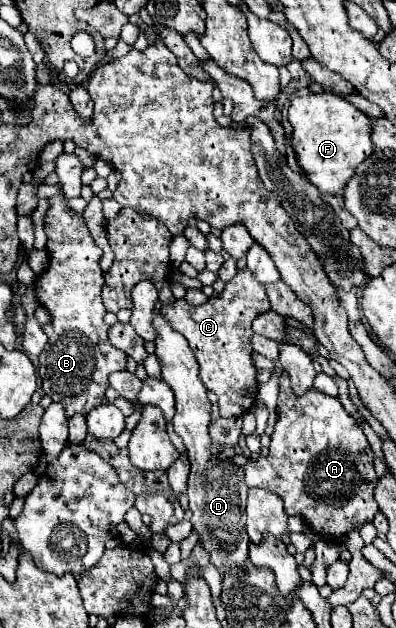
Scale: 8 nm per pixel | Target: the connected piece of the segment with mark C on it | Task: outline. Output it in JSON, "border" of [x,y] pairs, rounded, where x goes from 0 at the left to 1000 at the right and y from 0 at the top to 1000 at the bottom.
{"border":[[[624,427],[604,430],[573,449],[573,455],[568,455],[568,462],[556,468],[556,473],[548,471],[543,475],[543,471],[533,471],[508,487],[482,487],[467,478],[442,478],[432,487],[427,484],[407,484],[407,497],[427,506],[427,513],[437,516],[437,522],[472,538],[482,557],[492,561],[492,570],[503,576],[503,602],[513,605],[513,611],[518,611],[523,621],[538,621],[548,627],[548,634],[553,634],[548,643],[553,643],[558,666],[609,662],[624,653],[634,653],[634,646],[644,643],[644,631],[649,631],[644,596],[649,596],[649,586],[634,576],[634,532],[639,532],[634,513],[639,513],[639,506],[649,500],[674,497],[674,494],[684,494],[684,487],[679,487],[669,459],[664,459],[664,452],[654,452],[639,443],[639,436]]]}

